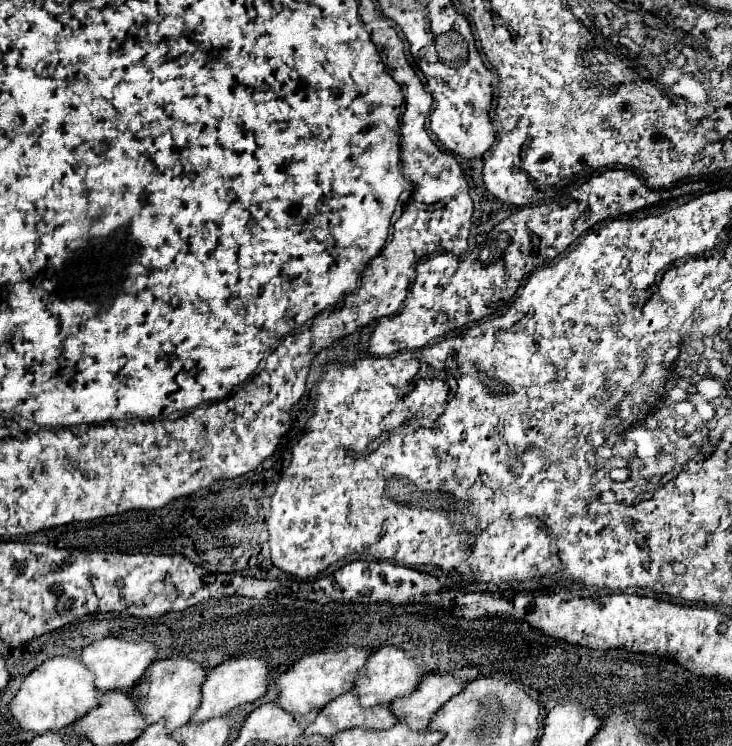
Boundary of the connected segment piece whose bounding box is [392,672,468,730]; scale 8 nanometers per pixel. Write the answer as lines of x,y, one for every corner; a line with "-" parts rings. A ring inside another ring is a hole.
428,674
420,680
418,688
410,696
396,698
392,702
394,714
406,722
412,730
426,730
432,716
458,692
464,690
468,682
456,674

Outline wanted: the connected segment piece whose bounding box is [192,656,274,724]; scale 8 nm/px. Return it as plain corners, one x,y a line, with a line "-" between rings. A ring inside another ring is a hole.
240,656
240,658
222,662
220,666
212,668
206,676
204,686
202,686
202,704
194,712
192,722
198,724
198,722
204,722
208,718
222,716
238,704
248,704
248,702
254,702
254,700
262,698
268,692
268,684
272,680
268,676
270,672
274,672
274,668
264,658
252,658
252,656

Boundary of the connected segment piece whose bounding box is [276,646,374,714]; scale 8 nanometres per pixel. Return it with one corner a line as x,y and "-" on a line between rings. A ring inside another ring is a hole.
348,646
342,650
326,650
300,658
288,672
284,672
276,684
280,686
278,702
282,708
298,714
310,712
310,708
324,708
330,700
346,694
356,684
356,676
364,668
368,656
374,650
362,650
358,646

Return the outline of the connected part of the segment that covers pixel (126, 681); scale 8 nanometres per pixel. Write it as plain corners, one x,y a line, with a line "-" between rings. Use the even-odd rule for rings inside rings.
108,636
108,638
102,638
102,640
86,646
82,652
82,662
88,668
92,668
92,672
96,674
96,688
100,692
130,690
142,678
146,668
158,658
158,654
160,654
160,648
154,642
124,640
124,638

